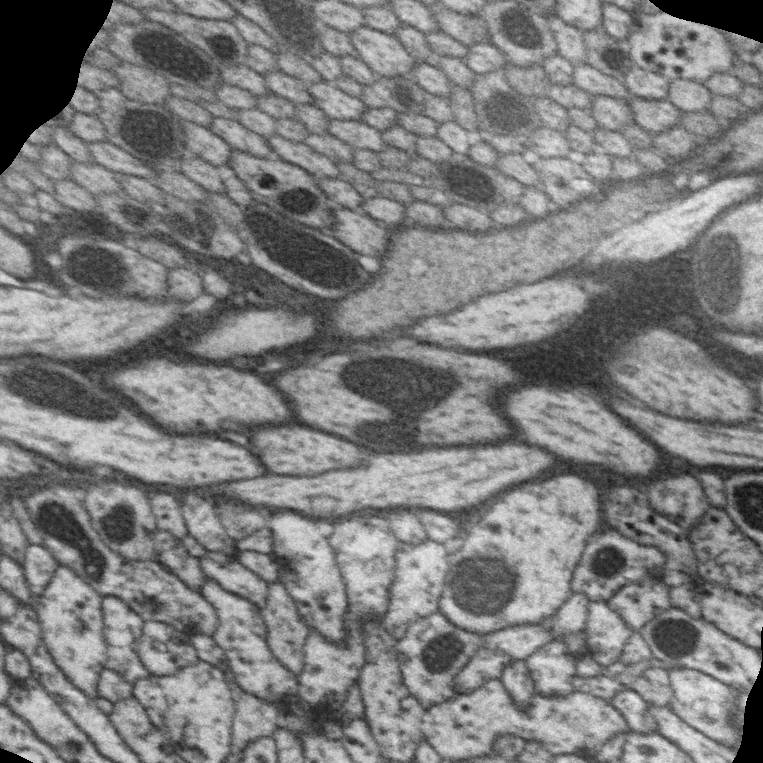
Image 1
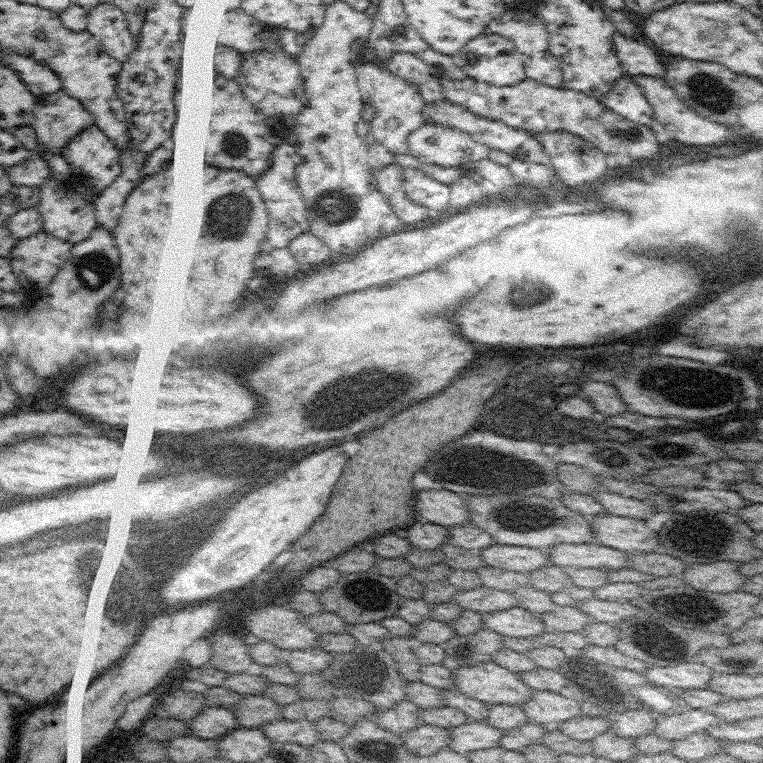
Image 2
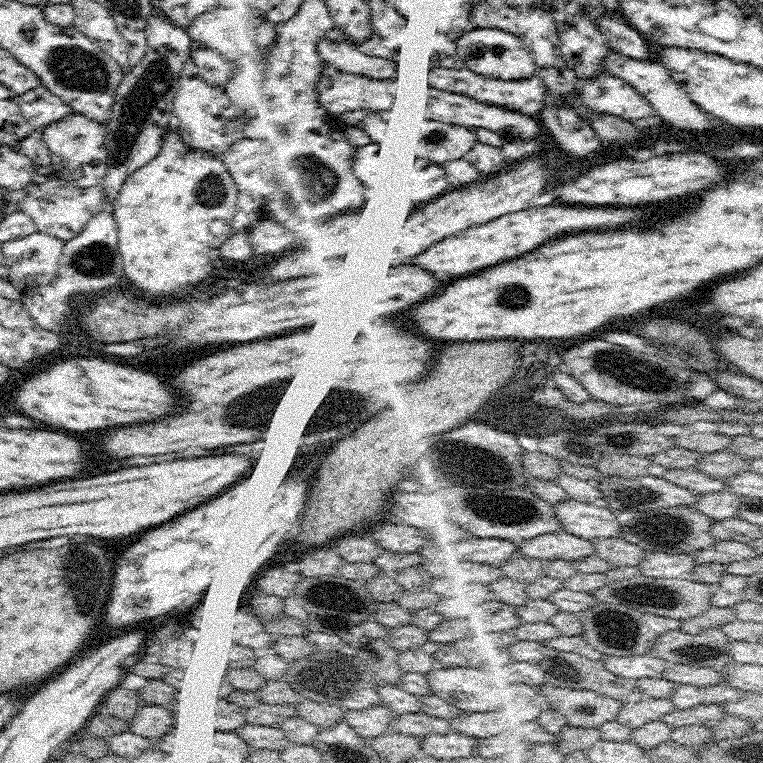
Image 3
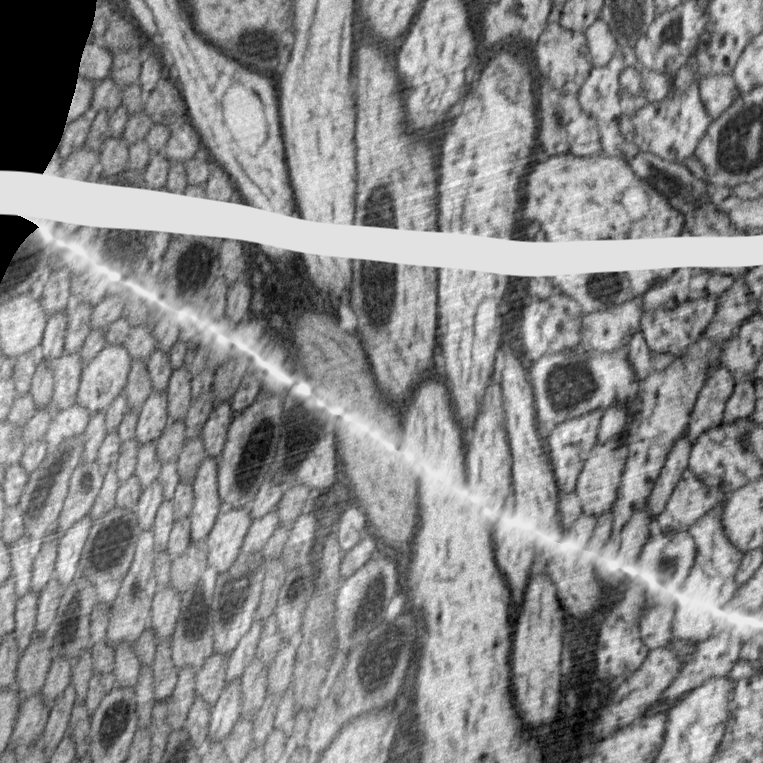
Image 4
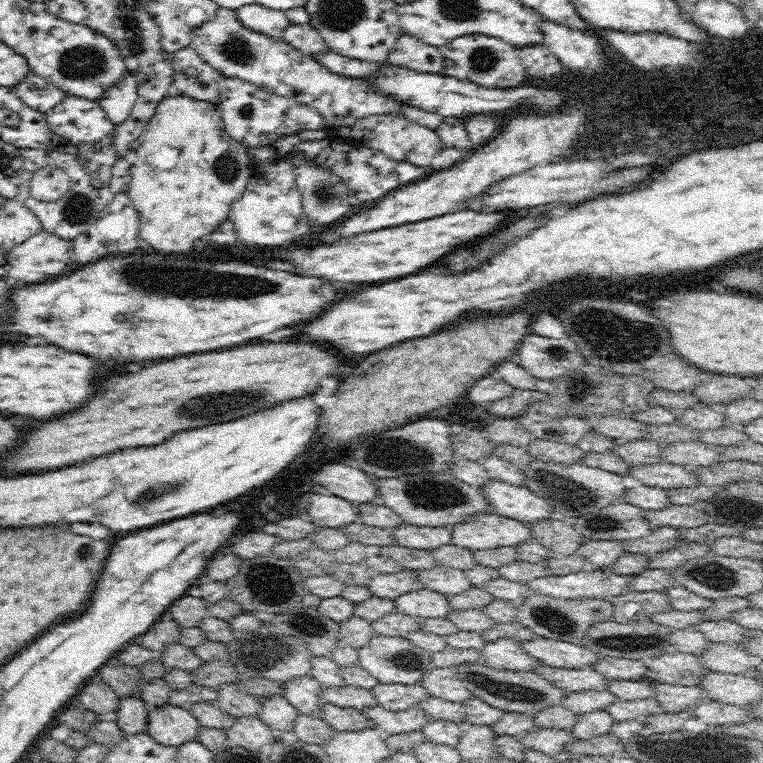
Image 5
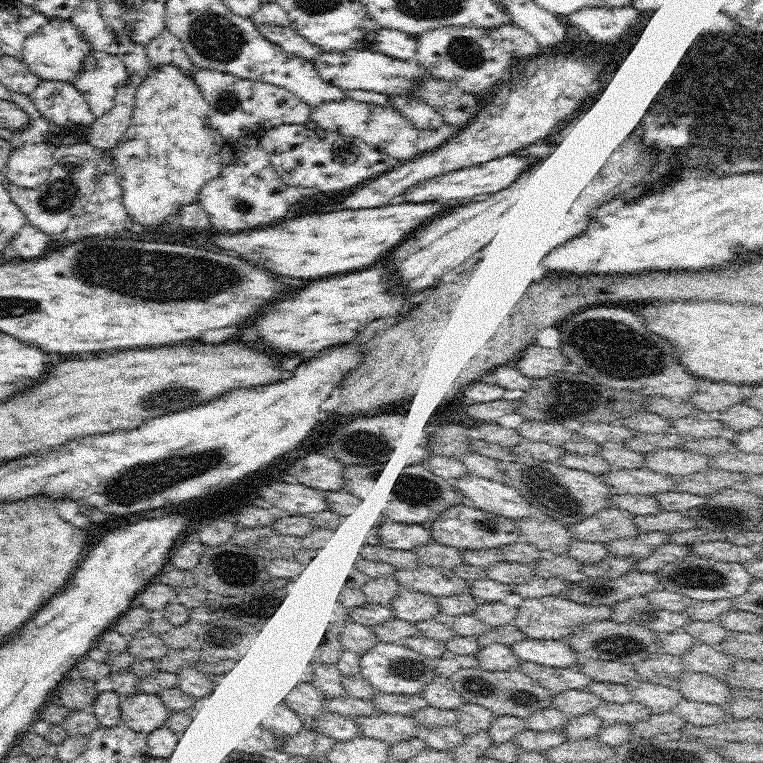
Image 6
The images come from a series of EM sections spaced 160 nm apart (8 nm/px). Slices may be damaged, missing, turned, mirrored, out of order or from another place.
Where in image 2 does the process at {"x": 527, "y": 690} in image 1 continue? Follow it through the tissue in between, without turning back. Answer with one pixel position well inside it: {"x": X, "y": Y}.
{"x": 88, "y": 75}

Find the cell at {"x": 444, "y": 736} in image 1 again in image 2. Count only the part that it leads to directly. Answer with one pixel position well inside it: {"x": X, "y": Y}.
{"x": 59, "y": 117}

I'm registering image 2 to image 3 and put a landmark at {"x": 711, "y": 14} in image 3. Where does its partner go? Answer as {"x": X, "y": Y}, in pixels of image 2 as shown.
{"x": 702, "y": 21}

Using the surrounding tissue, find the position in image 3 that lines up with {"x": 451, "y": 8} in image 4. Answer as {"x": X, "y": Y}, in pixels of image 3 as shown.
{"x": 4, "y": 385}

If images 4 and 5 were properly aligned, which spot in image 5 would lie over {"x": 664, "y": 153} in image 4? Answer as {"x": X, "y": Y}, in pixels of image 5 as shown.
{"x": 118, "y": 141}

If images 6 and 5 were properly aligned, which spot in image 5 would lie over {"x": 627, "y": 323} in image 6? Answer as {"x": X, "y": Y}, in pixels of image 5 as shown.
{"x": 605, "y": 309}

